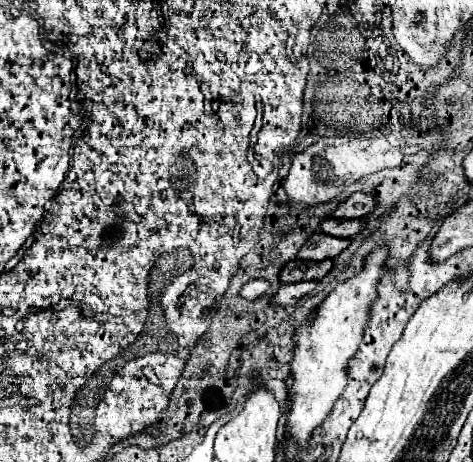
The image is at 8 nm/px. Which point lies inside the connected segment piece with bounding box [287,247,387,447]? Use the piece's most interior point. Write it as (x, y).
(324, 345)

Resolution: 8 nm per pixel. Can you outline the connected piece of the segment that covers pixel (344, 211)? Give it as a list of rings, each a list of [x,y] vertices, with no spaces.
[[[353,193],[339,209],[333,213],[333,217],[345,217],[345,219],[361,219],[373,213],[375,209],[375,199],[365,193]]]

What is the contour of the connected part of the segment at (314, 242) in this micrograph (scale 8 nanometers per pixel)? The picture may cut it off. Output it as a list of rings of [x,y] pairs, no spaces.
[[[315,233],[305,247],[299,251],[299,259],[311,259],[311,261],[323,261],[337,257],[343,249],[349,247],[349,239],[339,239],[327,233]]]

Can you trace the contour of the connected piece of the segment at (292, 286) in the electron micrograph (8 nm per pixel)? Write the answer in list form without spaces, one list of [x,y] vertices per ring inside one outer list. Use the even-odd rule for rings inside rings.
[[[301,281],[301,283],[289,283],[281,285],[277,295],[273,295],[275,305],[295,305],[301,297],[309,295],[317,287],[317,281]]]

